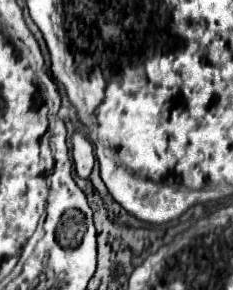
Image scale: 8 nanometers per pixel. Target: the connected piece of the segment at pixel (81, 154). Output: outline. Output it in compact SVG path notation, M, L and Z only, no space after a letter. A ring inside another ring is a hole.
M74 132L74 136L72 136L72 158L74 158L76 174L80 178L88 180L96 158L94 158L94 152L92 152L92 144L80 132Z

